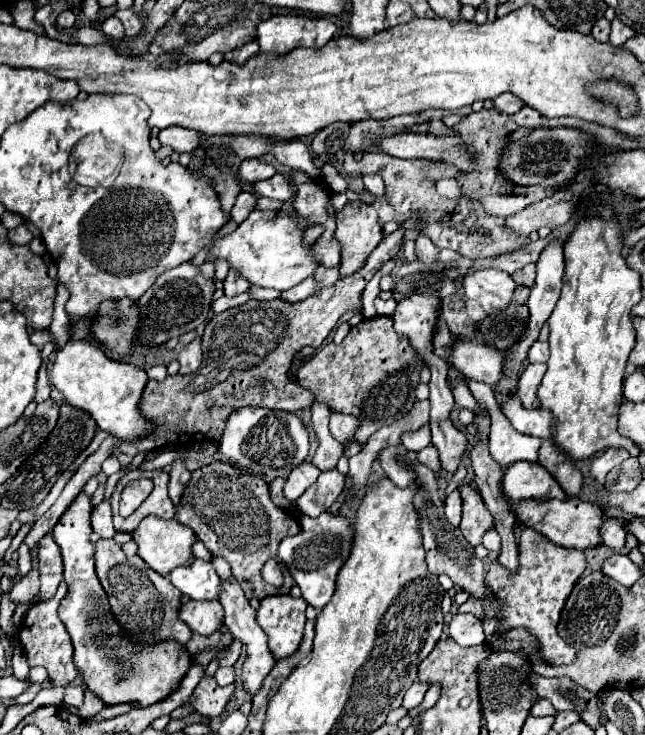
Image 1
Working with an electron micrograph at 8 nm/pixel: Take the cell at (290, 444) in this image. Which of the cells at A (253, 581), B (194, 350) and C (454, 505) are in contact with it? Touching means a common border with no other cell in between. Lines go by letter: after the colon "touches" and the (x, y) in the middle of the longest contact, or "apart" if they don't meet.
A: touches (245, 471)
B: apart
C: apart

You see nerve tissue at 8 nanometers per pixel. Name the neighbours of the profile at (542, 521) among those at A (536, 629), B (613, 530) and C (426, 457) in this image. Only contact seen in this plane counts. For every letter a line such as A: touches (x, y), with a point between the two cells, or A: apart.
A: touches (553, 541)
B: touches (599, 528)
C: apart

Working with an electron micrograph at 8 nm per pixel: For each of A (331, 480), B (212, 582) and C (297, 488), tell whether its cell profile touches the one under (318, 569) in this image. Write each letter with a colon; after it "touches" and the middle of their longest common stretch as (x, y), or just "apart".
A: touches (313, 517)
B: apart
C: apart

